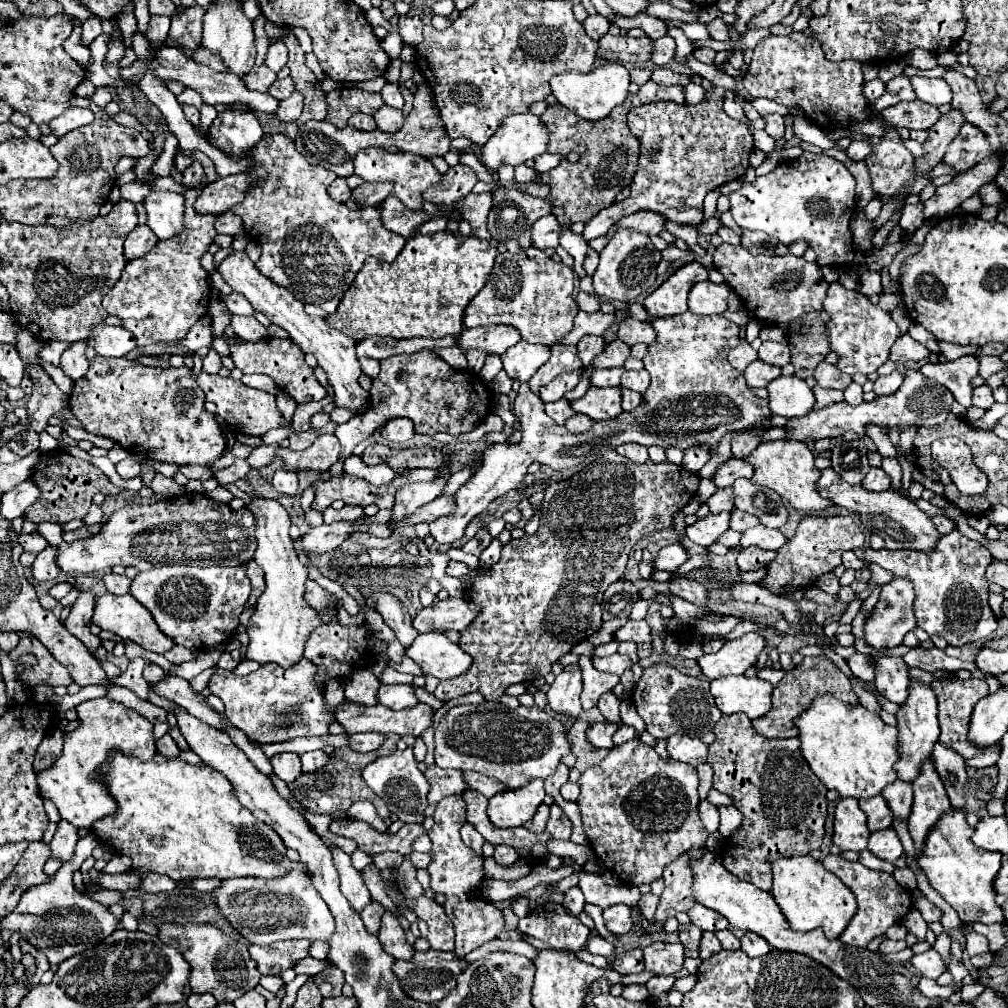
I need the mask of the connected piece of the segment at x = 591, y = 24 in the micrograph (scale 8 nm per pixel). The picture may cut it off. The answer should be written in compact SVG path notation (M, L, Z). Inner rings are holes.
M589 16L585 22L583 22L583 28L585 28L585 32L587 32L587 36L589 38L593 38L593 40L599 40L607 30L609 30L609 22L607 22L607 18L603 18L603 16Z

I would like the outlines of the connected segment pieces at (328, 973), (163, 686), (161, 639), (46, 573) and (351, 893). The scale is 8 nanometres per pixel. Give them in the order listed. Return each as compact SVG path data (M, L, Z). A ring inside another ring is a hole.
M327 964L327 968L321 974L313 976L313 980L319 986L323 998L341 996L341 988L343 988L345 980L343 980L343 972L339 968L335 968L333 964Z
M165 674L159 682L153 682L151 686L153 686L155 694L161 694L163 698L169 698L171 702L177 702L179 708L187 710L195 718L201 718L201 722L207 722L209 726L217 726L219 730L223 730L219 714L213 712L207 706L205 698L199 692L195 692L185 678Z
M103 594L101 598L97 598L95 602L95 614L93 614L93 622L101 628L101 630L109 630L121 638L133 640L139 646L143 646L149 652L155 654L165 654L169 652L175 642L173 638L169 638L167 634L161 634L157 622L153 620L153 616L149 614L147 608L141 606L141 602L137 602L131 594L123 594L123 596L113 596L113 594Z
M47 546L41 554L37 554L35 562L33 562L33 578L43 582L43 580L55 580L59 576L59 568L57 568L57 554L59 548L57 546Z
M329 846L329 850L333 854L333 862L335 862L335 868L337 868L339 878L341 878L341 892L345 894L349 904L357 912L361 912L371 902L371 894L365 886L361 872L353 868L351 856L347 852L343 852L339 846Z

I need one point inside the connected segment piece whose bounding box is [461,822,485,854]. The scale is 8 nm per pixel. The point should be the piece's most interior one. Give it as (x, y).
(471, 837)

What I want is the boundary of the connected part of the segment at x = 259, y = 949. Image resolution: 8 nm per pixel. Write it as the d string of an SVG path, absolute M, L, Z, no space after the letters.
M289 940L269 946L249 946L249 954L257 962L261 974L279 974L281 970L291 968L293 962L305 958L309 946L309 940Z

